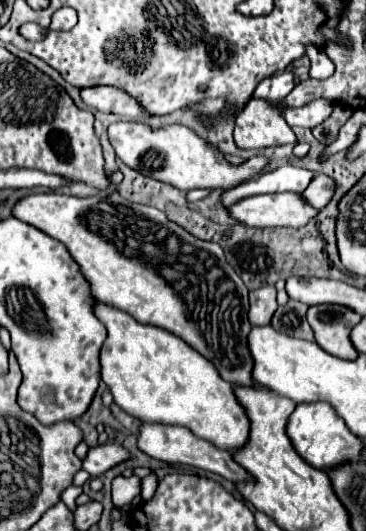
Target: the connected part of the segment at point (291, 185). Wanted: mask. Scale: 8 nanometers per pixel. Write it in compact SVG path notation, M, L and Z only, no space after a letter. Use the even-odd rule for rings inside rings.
M280 166L272 172L262 174L256 180L250 180L242 184L240 188L232 188L222 192L220 204L228 208L230 204L236 204L238 200L244 200L246 196L256 196L256 194L268 194L268 192L304 192L310 180L314 178L312 170L306 168L296 168L296 166Z

